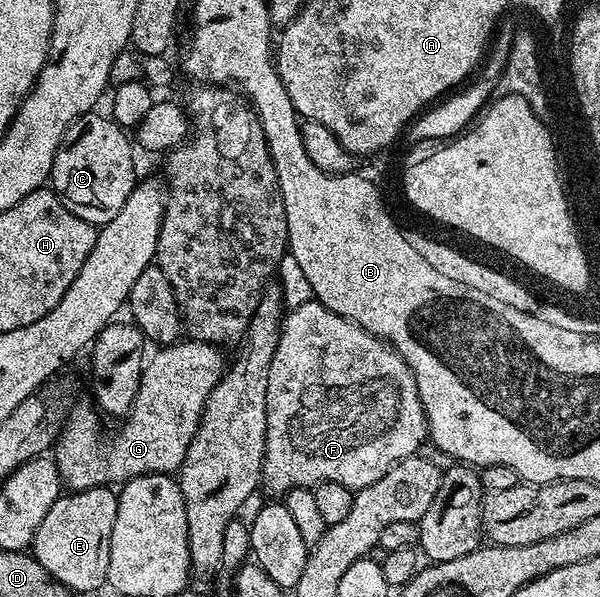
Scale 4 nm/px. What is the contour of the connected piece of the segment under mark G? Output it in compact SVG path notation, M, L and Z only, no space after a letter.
M183 340L156 349L152 358L146 359L143 375L139 378L139 391L127 417L118 423L119 430L106 434L99 427L101 414L94 405L75 406L69 410L69 417L63 424L62 431L53 447L53 461L59 469L60 483L68 491L88 490L94 486L122 484L129 478L142 474L174 475L185 460L185 452L193 440L203 418L203 409L209 400L209 392L219 383L225 369L225 358L218 345L210 342Z

